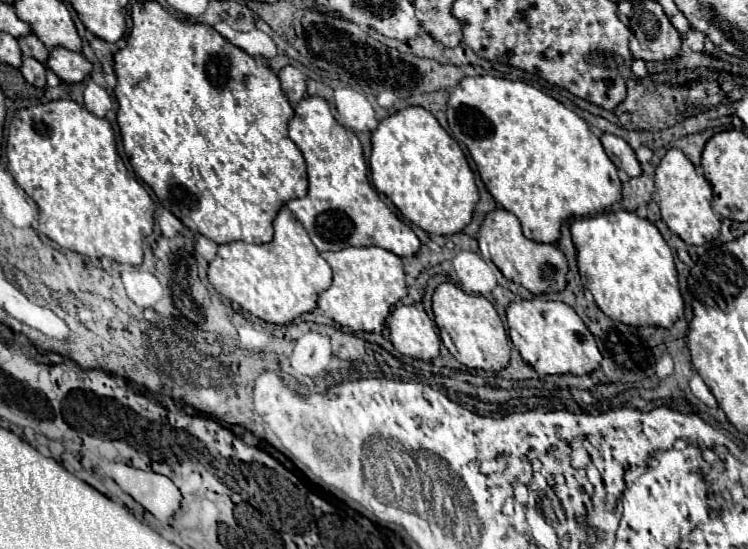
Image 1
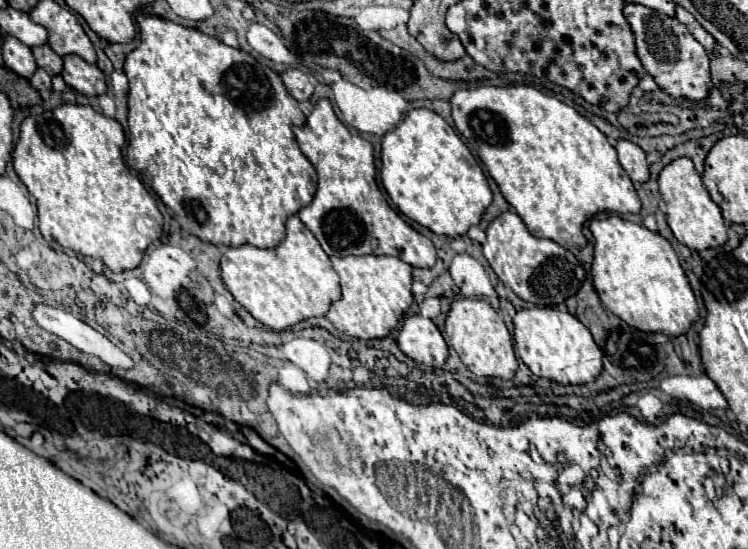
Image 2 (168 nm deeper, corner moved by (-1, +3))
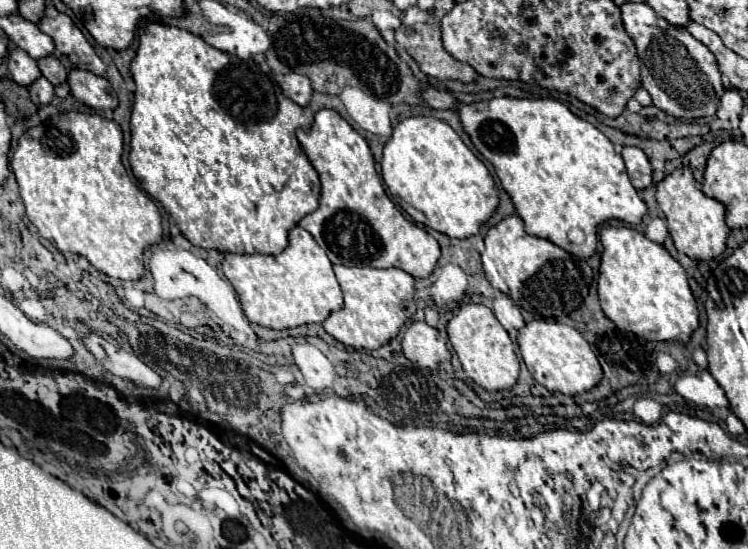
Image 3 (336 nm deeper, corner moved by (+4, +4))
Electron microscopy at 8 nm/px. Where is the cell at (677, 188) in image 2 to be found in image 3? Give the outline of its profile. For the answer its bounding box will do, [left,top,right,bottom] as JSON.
[657,169,729,261]

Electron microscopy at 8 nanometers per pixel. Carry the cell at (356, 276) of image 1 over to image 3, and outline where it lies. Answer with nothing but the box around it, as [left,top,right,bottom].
[323,265,415,351]

